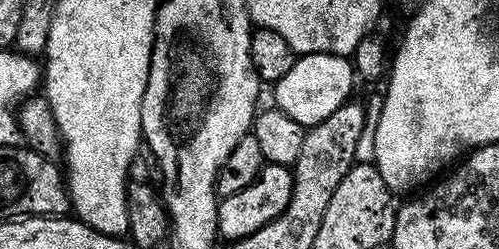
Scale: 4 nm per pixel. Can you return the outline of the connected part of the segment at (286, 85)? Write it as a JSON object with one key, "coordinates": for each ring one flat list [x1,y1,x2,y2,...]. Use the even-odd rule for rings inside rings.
{"coordinates":[[304,53,295,60,292,71,284,79,273,82,273,104,284,115,292,115,296,123,307,127,319,125,332,111,351,100,356,74,349,56,337,57,335,53]]}

